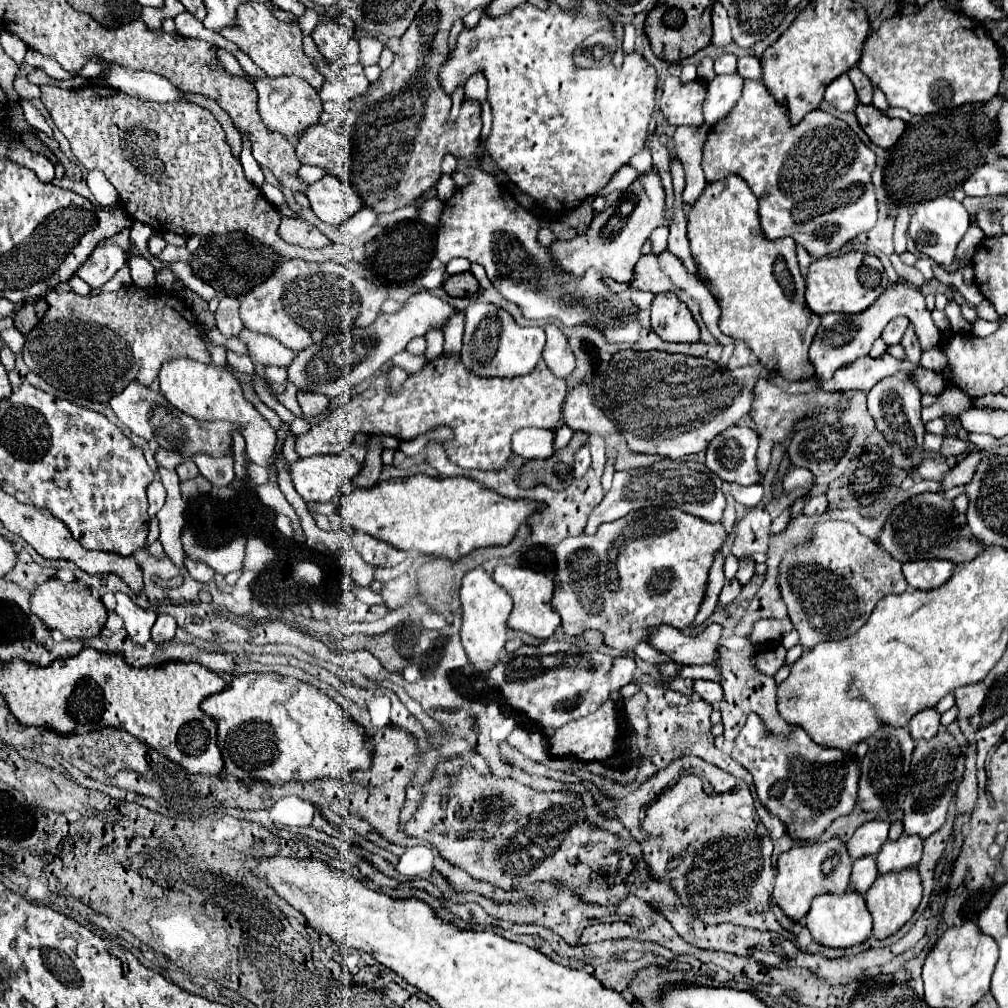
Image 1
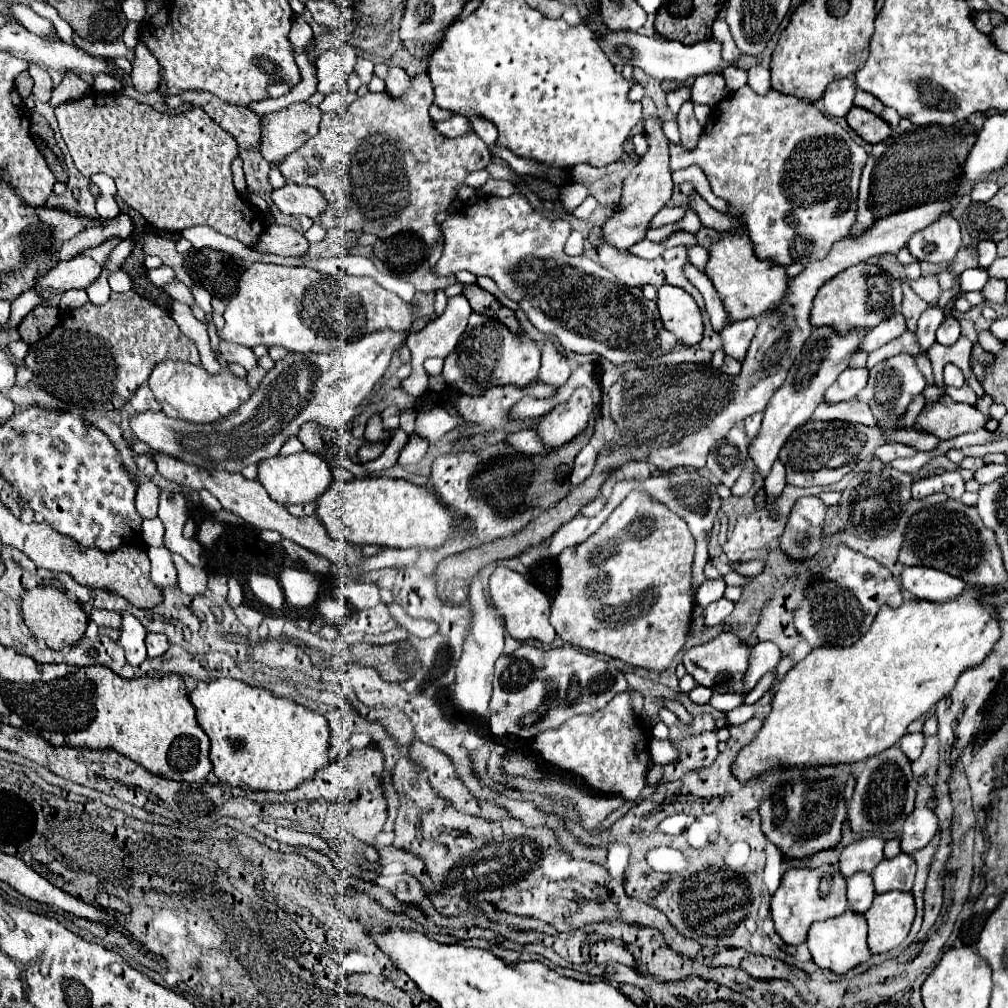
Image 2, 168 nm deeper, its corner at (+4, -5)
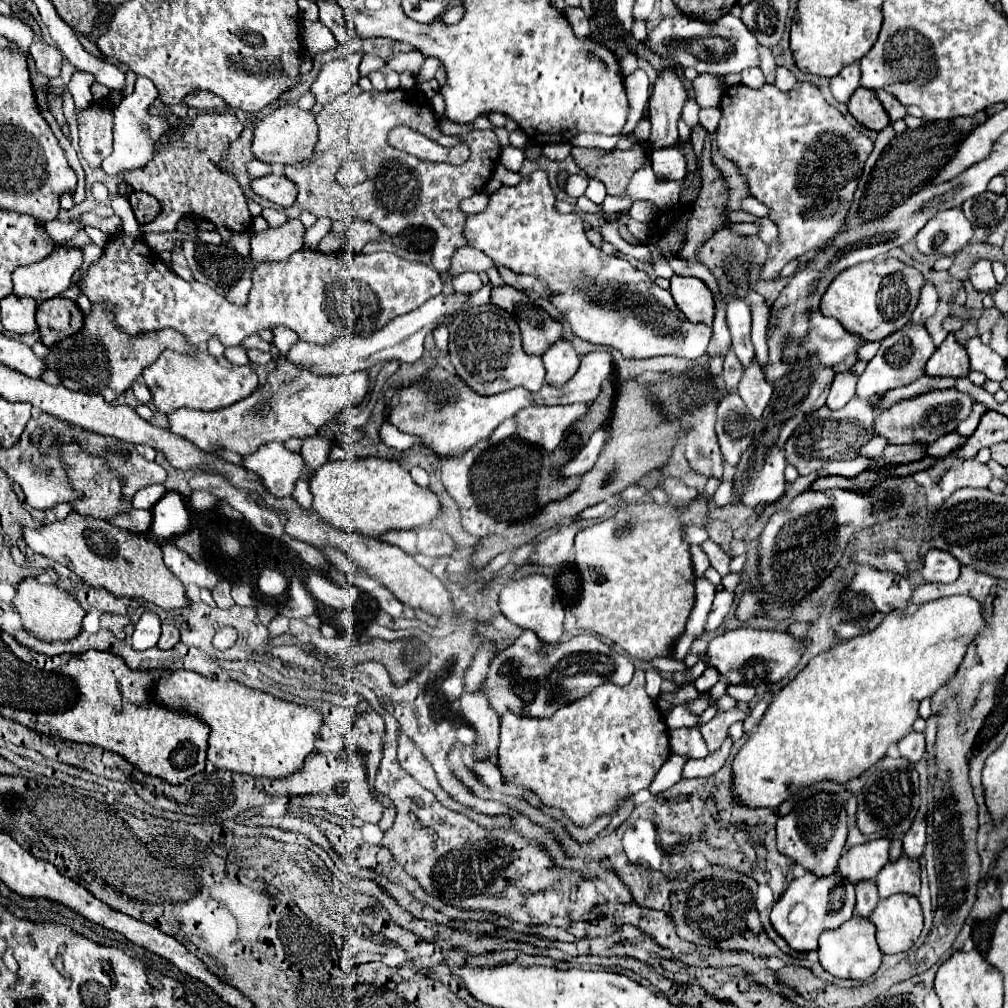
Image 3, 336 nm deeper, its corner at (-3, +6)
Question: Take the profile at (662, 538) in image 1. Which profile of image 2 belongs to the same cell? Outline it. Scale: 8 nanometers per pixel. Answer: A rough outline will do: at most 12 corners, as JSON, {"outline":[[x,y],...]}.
{"outline":[[630,493],[558,555],[550,623],[664,671],[692,623],[696,539]]}

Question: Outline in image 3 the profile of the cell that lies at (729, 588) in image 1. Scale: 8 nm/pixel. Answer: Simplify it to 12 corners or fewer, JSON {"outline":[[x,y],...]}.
{"outline":[[721,590],[715,594],[705,630],[713,632],[727,616],[735,594]]}

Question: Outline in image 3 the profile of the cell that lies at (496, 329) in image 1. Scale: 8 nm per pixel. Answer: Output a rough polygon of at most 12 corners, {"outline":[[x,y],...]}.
{"outline":[[493,304],[449,324],[455,372],[481,394],[545,384],[515,318]]}

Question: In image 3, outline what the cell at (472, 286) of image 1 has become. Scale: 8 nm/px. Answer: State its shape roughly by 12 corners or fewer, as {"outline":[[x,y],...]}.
{"outline":[[493,288],[491,302],[517,318],[523,350],[543,356],[563,338],[523,290]]}

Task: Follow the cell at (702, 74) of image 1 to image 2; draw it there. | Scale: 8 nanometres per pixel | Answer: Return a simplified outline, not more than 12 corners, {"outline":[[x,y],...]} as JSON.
{"outline":[[700,75],[692,83],[694,103],[714,103],[722,75]]}

